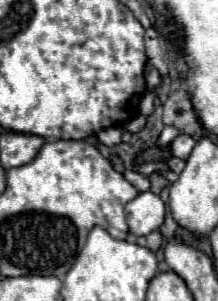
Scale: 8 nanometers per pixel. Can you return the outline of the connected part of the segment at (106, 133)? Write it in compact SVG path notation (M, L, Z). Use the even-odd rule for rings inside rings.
M112 126L112 128L104 128L96 132L96 140L104 146L118 146L122 142L122 128Z

